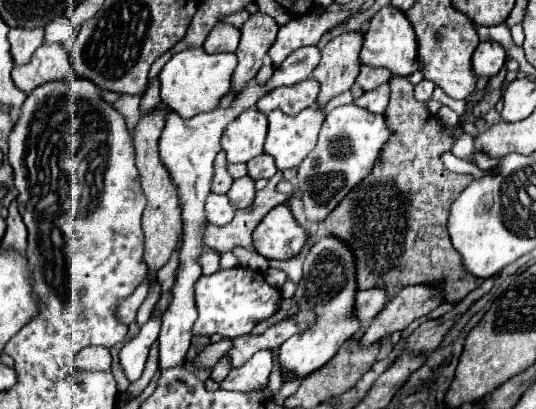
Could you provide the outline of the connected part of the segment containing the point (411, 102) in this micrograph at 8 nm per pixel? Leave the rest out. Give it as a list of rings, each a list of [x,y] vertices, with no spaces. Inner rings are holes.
[[[390,78],[390,104],[384,118],[394,130],[394,138],[382,148],[380,164],[376,164],[372,174],[334,208],[334,212],[324,220],[324,226],[330,234],[336,234],[338,238],[354,246],[354,254],[358,260],[358,290],[374,286],[386,288],[392,298],[400,288],[410,284],[444,284],[444,300],[460,302],[482,284],[482,278],[474,278],[472,274],[466,274],[466,270],[462,270],[458,252],[454,250],[454,246],[450,246],[446,220],[452,202],[470,184],[472,174],[454,174],[442,166],[440,154],[444,150],[450,150],[450,138],[440,132],[436,120],[426,110],[426,104],[414,98],[414,86],[408,78]]]

